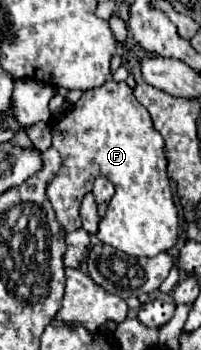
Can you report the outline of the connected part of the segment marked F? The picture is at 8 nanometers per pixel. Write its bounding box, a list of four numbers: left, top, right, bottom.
[46,81,178,257]

